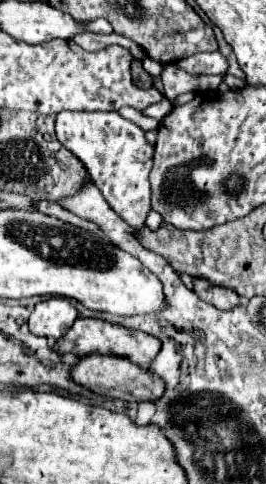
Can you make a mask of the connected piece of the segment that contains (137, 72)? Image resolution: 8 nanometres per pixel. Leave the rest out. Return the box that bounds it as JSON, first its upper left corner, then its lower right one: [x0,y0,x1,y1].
[132,61,154,87]

